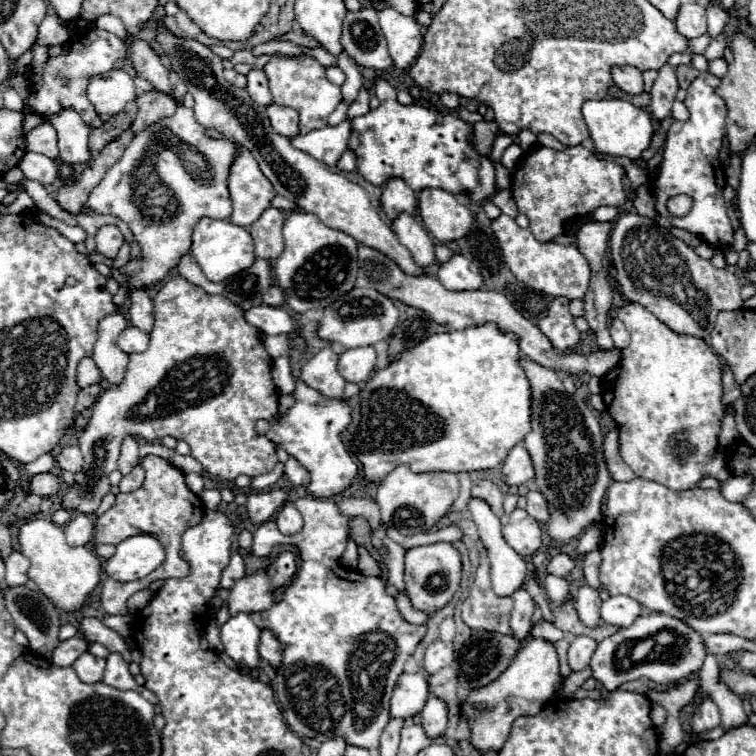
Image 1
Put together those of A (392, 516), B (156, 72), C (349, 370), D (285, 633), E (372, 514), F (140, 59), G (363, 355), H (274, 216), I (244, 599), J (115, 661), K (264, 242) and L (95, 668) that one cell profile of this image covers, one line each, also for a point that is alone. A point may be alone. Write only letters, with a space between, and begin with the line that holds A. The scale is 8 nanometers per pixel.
A
B F
C G
D
E
H K
I
J
L

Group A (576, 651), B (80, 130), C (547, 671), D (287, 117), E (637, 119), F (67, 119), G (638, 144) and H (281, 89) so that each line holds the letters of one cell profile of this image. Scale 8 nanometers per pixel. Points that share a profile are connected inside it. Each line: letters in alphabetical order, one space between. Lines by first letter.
A
B F
C
D
E G
H

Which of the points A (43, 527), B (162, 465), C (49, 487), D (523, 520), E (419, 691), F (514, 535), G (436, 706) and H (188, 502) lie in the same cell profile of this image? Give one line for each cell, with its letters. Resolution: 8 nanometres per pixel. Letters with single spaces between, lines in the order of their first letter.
A
B H
C
D F
E
G

